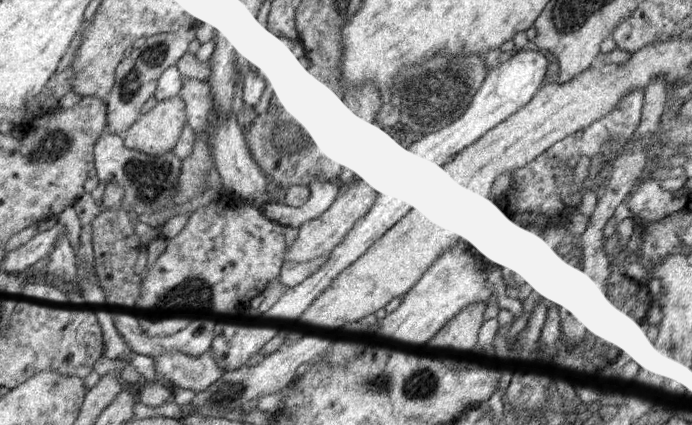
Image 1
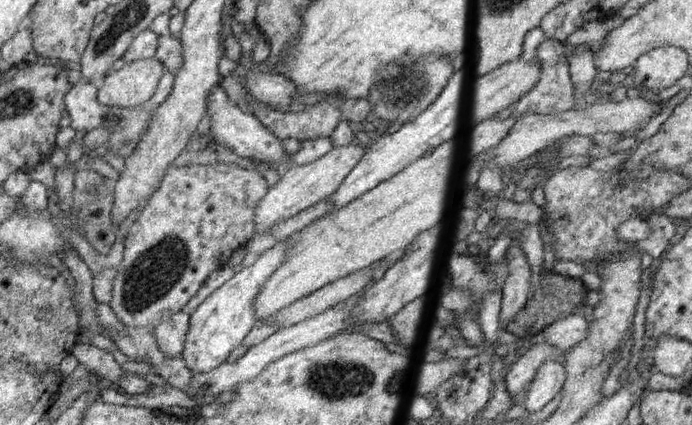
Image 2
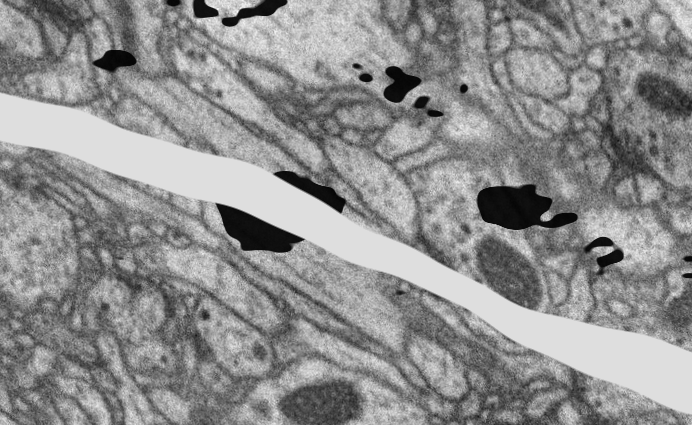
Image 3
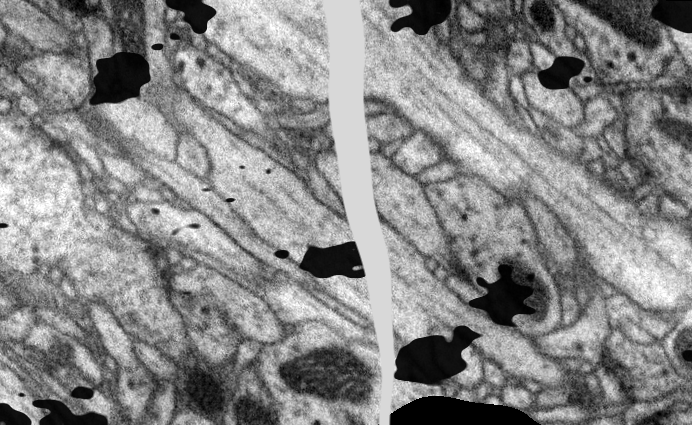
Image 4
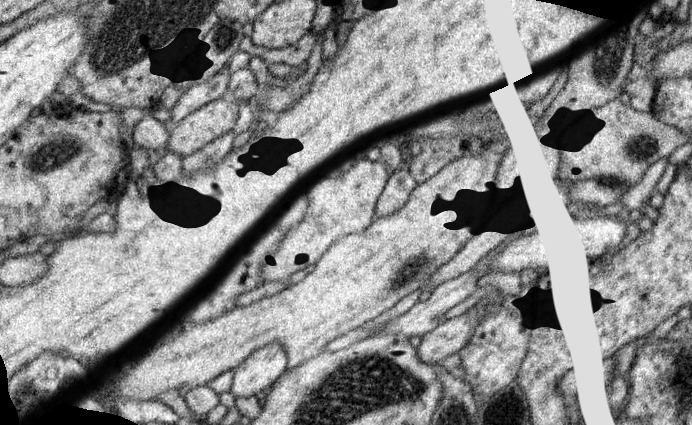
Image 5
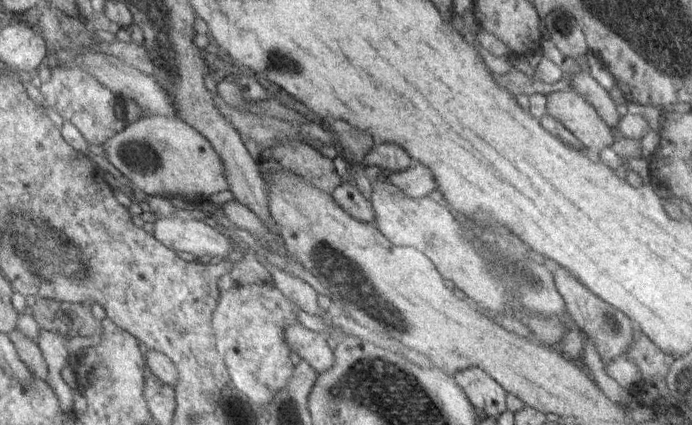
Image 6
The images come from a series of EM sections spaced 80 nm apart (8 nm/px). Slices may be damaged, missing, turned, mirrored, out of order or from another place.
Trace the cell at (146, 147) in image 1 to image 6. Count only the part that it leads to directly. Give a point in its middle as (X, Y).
(569, 107)

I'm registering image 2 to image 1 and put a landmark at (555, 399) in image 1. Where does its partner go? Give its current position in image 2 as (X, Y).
(488, 404)

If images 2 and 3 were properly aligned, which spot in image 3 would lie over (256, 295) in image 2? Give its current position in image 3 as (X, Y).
(398, 319)

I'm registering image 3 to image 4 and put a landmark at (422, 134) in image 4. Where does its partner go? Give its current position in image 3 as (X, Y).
(401, 122)

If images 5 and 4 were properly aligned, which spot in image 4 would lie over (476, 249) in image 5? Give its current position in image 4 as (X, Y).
(234, 225)

